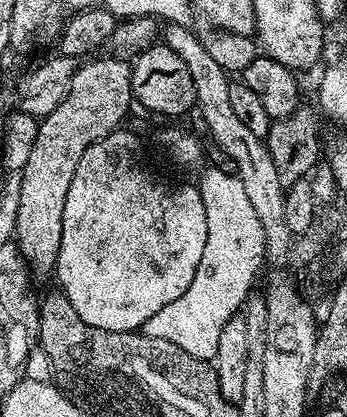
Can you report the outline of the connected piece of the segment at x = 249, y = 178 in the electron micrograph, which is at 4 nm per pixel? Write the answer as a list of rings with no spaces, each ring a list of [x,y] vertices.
[[[166,23],[163,28],[163,42],[168,48],[175,50],[175,54],[179,54],[179,58],[183,58],[187,65],[187,74],[191,74],[195,82],[195,108],[203,114],[207,122],[208,139],[213,140],[212,143],[229,159],[235,174],[243,182],[243,190],[247,190],[247,198],[251,198],[251,206],[255,206],[255,214],[259,214],[259,222],[263,222],[268,263],[281,264],[290,259],[291,245],[295,239],[285,217],[286,187],[279,182],[275,162],[271,162],[271,154],[264,139],[251,134],[251,130],[247,130],[247,125],[236,116],[231,106],[230,73],[225,72],[223,66],[215,62],[215,58],[211,58],[208,47],[191,29],[192,27],[183,24]]]

